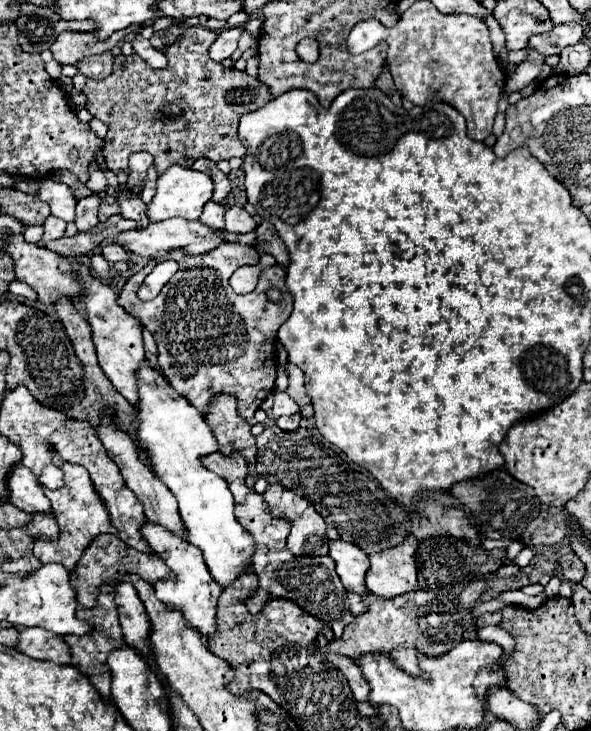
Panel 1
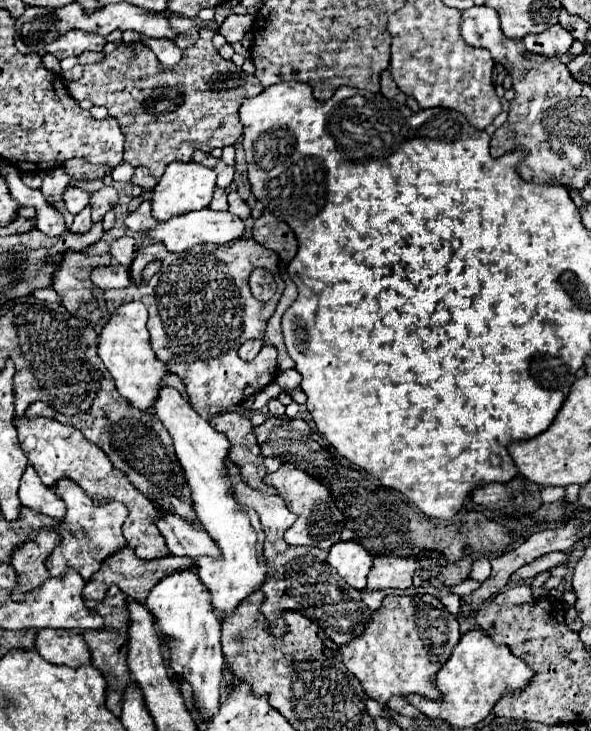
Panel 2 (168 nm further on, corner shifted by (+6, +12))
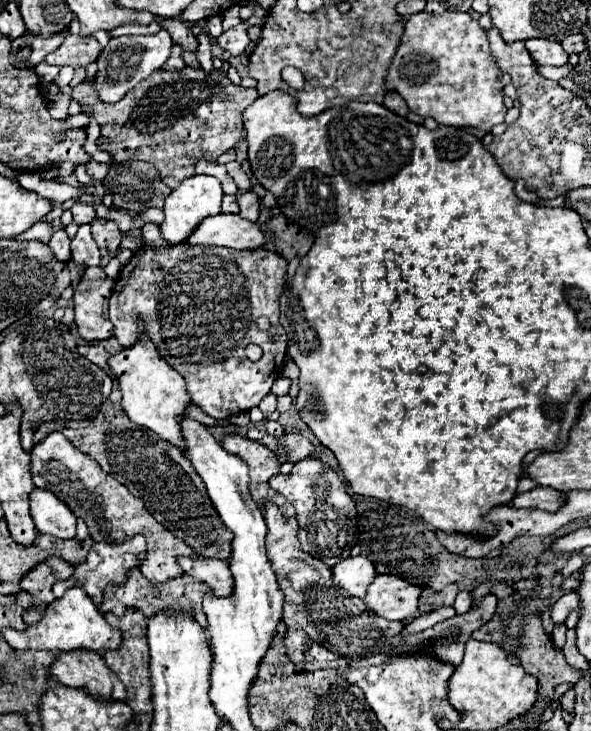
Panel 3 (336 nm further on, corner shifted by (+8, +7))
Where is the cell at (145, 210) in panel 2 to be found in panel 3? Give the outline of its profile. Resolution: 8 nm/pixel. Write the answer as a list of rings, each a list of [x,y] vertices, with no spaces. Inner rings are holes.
[[[147,223],[147,225],[141,229],[141,233],[143,233],[143,243],[149,245],[149,247],[159,249],[159,247],[165,247],[165,245],[167,245],[167,241],[161,237],[159,227],[153,225],[153,223]]]

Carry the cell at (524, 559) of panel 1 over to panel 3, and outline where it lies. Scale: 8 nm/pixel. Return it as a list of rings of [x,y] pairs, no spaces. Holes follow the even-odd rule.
[[[461,591],[459,595],[457,595],[457,599],[455,599],[455,605],[453,605],[453,609],[455,609],[455,613],[457,615],[463,615],[463,613],[467,613],[469,611],[469,601],[471,601],[471,593],[469,591]]]

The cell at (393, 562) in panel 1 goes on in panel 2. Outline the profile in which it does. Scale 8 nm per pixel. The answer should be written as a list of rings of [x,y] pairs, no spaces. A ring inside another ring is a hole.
[[[381,554],[373,558],[371,572],[367,576],[367,590],[385,590],[385,588],[409,588],[413,582],[413,572],[417,568],[415,558]]]

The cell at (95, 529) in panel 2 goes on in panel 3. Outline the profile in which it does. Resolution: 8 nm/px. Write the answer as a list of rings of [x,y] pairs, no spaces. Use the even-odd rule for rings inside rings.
[[[133,537],[133,541],[127,541],[123,545],[107,545],[107,543],[93,543],[91,547],[91,553],[87,555],[87,561],[83,565],[77,565],[75,567],[75,577],[71,577],[71,581],[57,581],[55,587],[53,587],[53,595],[59,599],[65,595],[67,589],[71,587],[79,587],[83,589],[91,601],[99,607],[103,603],[103,593],[105,593],[105,587],[109,585],[115,585],[115,587],[121,587],[127,577],[129,577],[129,571],[135,569],[135,567],[141,567],[141,563],[145,561],[145,541],[143,537]]]

